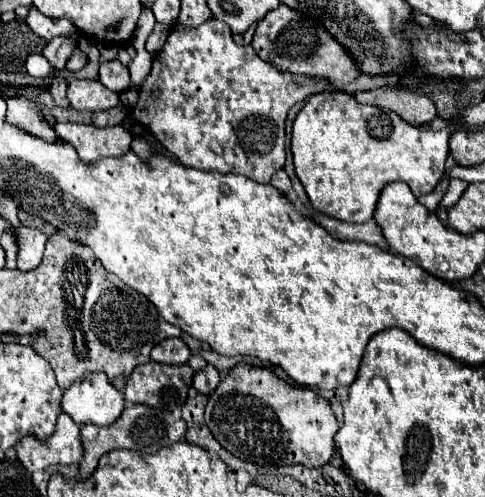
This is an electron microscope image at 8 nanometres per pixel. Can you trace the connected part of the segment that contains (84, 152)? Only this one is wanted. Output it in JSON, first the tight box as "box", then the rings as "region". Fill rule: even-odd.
{"box":[55,123,133,163],"region":[[[57,123],[55,131],[77,149],[83,161],[89,163],[101,157],[119,157],[125,153],[125,149],[129,149],[133,139],[133,135],[123,125],[99,129],[95,125]]]}

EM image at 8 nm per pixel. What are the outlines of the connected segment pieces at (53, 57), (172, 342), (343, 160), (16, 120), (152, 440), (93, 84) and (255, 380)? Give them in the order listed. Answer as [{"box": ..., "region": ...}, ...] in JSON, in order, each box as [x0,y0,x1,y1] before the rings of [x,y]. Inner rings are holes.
[{"box":[43,35,77,69],"region":[[[61,35],[55,37],[47,43],[47,47],[43,49],[43,57],[51,63],[53,69],[65,69],[71,53],[77,49],[77,39],[73,35]]]},{"box":[151,339,191,365],"region":[[[165,339],[151,351],[153,361],[167,365],[183,365],[189,361],[189,357],[191,351],[183,339]]]},{"box":[291,93,455,223],"region":[[[317,93],[307,99],[305,107],[299,111],[293,123],[291,151],[295,161],[295,173],[317,213],[347,223],[365,223],[373,219],[379,195],[387,183],[405,181],[417,198],[429,195],[437,187],[437,183],[445,177],[445,161],[449,155],[449,135],[453,131],[453,125],[455,119],[437,117],[429,125],[415,127],[403,121],[393,111],[357,103],[355,97],[349,93]]]},{"box":[7,97,57,141],"region":[[[11,97],[7,99],[7,121],[25,129],[31,135],[43,137],[47,141],[55,141],[57,135],[53,127],[45,121],[43,113],[37,109],[35,103],[27,101],[25,97]]]},{"box":[81,405,187,479],"region":[[[147,405],[127,407],[125,413],[113,425],[107,425],[107,427],[91,425],[91,423],[81,425],[81,439],[83,439],[83,447],[85,447],[85,455],[81,459],[81,479],[89,477],[93,473],[93,469],[97,467],[97,461],[101,459],[101,455],[105,455],[113,449],[133,449],[133,451],[141,451],[141,453],[157,453],[159,449],[181,441],[185,433],[187,433],[187,423],[183,419],[173,417],[173,413],[169,413],[169,411],[153,409]]]},{"box":[67,79,119,113],"region":[[[73,79],[67,97],[71,107],[83,113],[107,111],[119,103],[119,93],[107,89],[99,79]]]},{"box":[205,363,339,467],"region":[[[249,363],[235,365],[209,395],[205,421],[229,453],[265,467],[289,463],[321,467],[335,453],[333,437],[339,429],[329,401],[319,393],[295,387],[279,379],[273,371]],[[275,415],[279,421],[275,421]]]}]

